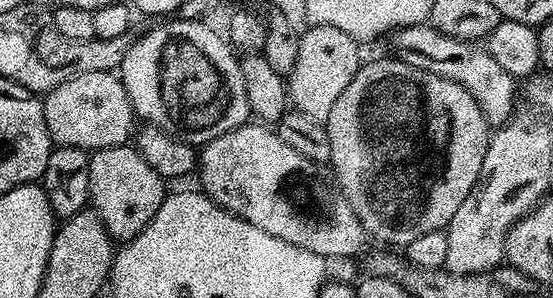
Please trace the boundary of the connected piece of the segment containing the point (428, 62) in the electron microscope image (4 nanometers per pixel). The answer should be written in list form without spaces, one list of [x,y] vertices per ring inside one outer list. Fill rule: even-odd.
[[[430,22],[418,23],[412,27],[400,27],[390,32],[391,47],[394,58],[402,63],[413,65],[417,69],[425,69],[429,73],[437,73],[437,77],[445,77],[457,81],[477,101],[481,113],[485,113],[488,124],[502,125],[517,111],[517,80],[497,61],[493,61],[490,50],[475,41],[458,39],[446,35],[431,26]]]

